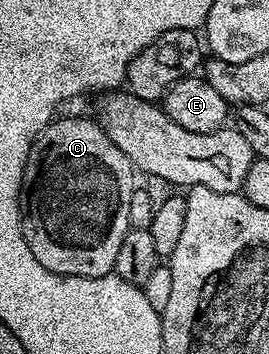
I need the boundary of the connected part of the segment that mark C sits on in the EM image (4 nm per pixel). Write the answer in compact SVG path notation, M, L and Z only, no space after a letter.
M61 117L34 140L26 160L22 176L24 239L48 271L103 277L114 272L120 243L130 230L128 203L136 188L136 170L97 120Z

